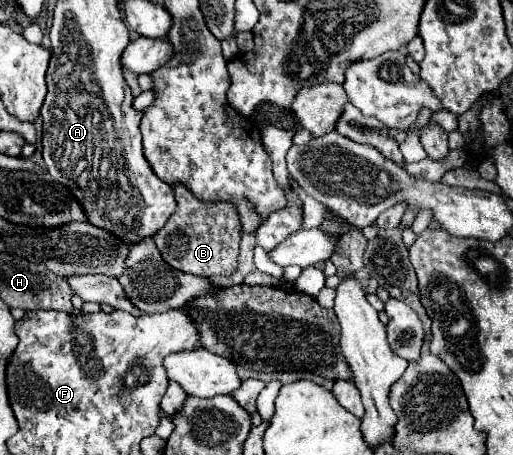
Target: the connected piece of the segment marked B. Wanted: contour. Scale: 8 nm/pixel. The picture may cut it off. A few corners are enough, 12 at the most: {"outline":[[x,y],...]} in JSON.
{"outline":[[181,184],[177,212],[153,236],[175,270],[237,270],[233,204],[203,204]]}

